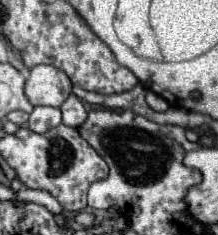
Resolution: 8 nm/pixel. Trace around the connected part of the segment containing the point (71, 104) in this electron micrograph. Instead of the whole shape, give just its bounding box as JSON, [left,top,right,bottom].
[61,94,87,128]

